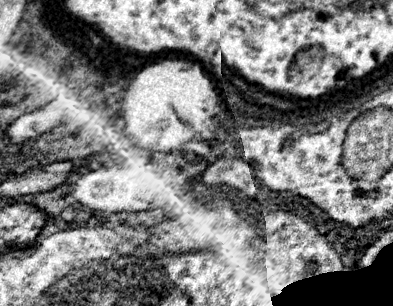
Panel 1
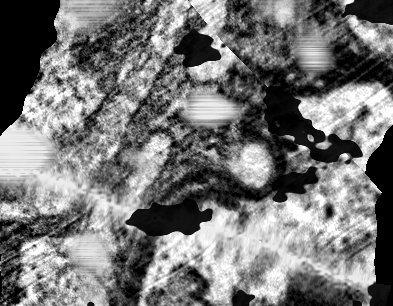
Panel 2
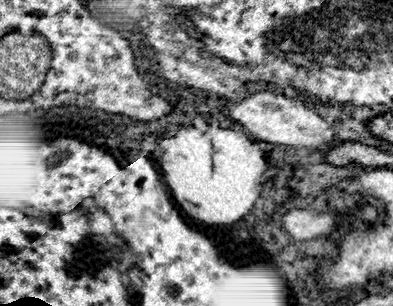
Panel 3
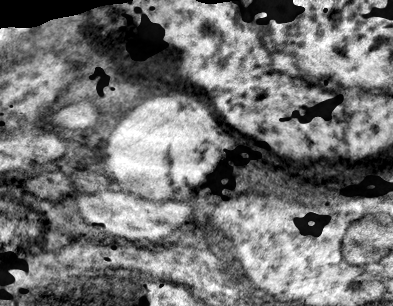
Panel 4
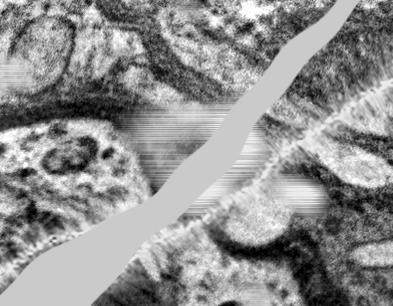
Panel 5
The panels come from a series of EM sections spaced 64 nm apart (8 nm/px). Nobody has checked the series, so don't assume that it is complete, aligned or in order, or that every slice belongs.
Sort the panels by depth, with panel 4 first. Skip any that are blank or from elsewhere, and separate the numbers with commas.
4, 3, 1, 5, 2

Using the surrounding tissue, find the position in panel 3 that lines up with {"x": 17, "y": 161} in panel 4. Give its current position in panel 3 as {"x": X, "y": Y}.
{"x": 363, "y": 175}

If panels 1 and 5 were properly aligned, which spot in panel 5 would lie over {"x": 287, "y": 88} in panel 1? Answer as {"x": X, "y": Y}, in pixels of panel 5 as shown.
{"x": 97, "y": 140}

